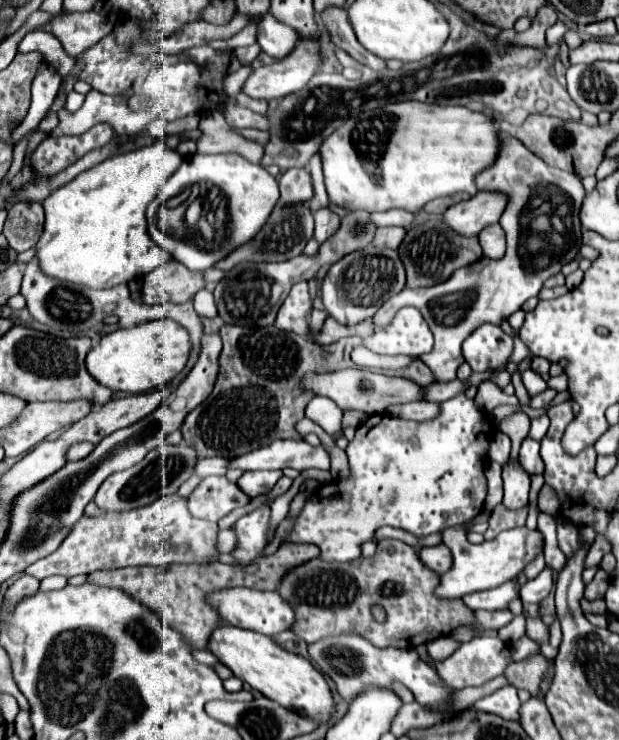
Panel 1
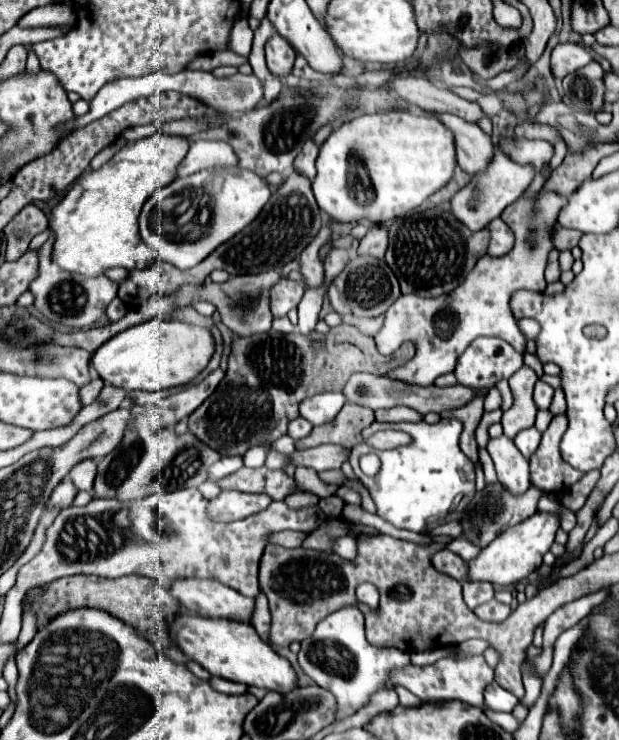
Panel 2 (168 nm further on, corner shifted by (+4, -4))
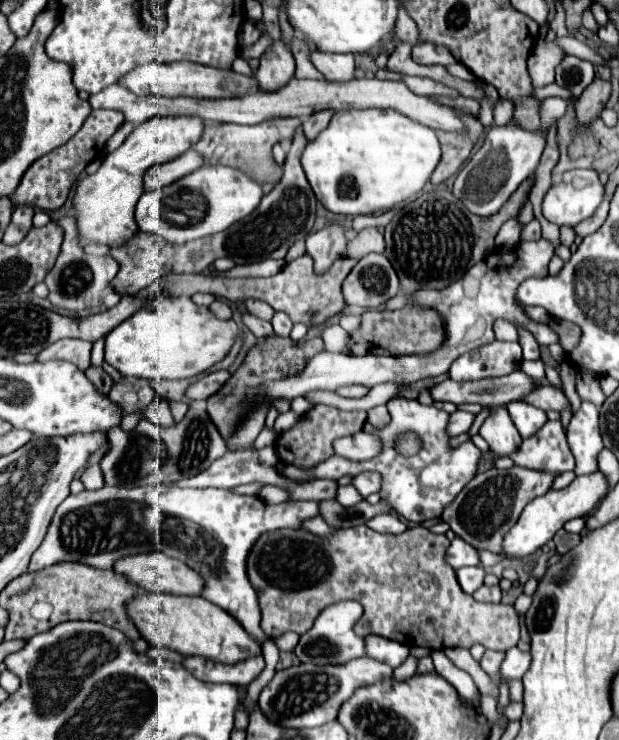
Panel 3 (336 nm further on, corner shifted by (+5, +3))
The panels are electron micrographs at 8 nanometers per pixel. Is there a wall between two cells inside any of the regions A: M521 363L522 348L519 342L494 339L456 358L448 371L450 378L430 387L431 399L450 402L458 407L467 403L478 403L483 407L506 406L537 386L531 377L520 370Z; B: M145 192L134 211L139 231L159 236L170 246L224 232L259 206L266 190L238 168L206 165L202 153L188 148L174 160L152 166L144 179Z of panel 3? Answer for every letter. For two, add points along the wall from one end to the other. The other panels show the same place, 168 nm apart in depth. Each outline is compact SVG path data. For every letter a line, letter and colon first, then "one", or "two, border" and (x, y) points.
A: two, border (519, 369), (517, 368), (509, 373), (492, 378), (466, 379), (461, 381), (450, 378)
B: two, border (205, 165), (158, 189), (146, 191)

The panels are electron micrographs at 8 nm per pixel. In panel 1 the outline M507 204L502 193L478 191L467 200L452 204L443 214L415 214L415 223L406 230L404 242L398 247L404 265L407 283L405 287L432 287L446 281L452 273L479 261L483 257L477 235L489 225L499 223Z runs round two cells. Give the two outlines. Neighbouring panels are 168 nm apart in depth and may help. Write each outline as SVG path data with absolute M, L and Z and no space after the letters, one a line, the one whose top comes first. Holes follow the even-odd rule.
M478 191L476 195L468 197L467 200L456 202L452 204L445 212L443 212L443 219L452 231L461 235L464 238L477 236L489 225L499 223L502 212L507 204L507 196L502 193Z
M419 211L415 214L415 223L406 230L404 242L398 247L400 260L404 265L407 283L405 287L432 287L446 281L452 273L479 261L483 251L477 236L464 238L452 231L445 223L443 214L427 214Z

